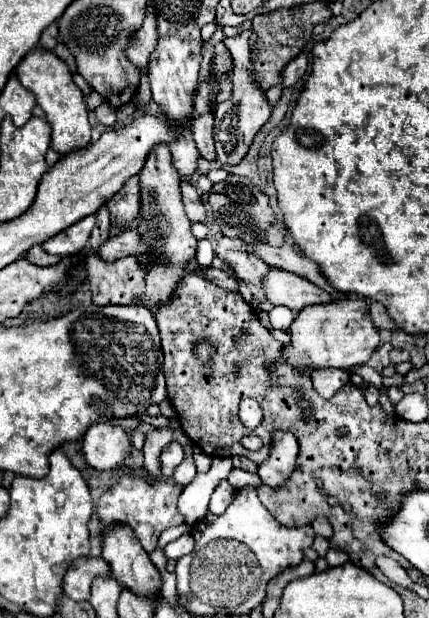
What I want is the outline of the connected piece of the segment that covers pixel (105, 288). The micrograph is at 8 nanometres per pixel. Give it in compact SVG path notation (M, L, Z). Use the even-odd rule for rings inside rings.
M96 256L86 260L86 280L92 290L92 300L104 304L132 304L144 290L144 272L134 256L124 256L114 262L104 262Z

